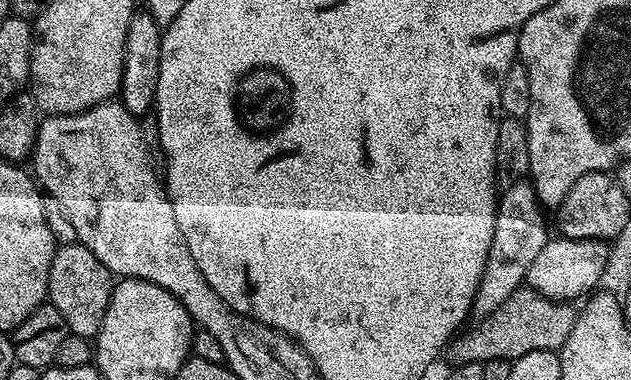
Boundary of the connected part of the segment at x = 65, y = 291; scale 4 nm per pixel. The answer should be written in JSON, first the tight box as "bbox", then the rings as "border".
{"bbox":[47,244,113,340],"border":[[[79,244],[60,246],[50,264],[47,301],[62,312],[62,320],[66,320],[70,334],[92,340],[102,328],[113,285],[113,274],[104,267],[102,260],[98,260],[98,256],[94,256],[94,252],[90,252],[90,248]]]}

